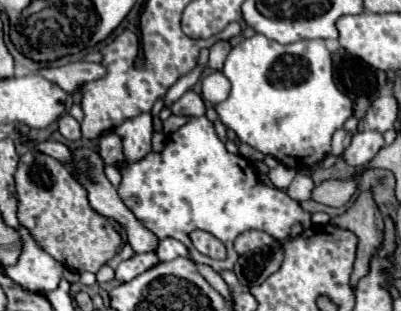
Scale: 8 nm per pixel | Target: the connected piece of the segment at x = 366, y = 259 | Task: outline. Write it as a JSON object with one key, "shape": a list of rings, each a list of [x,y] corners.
{"shape":[[[360,193],[360,197],[356,199],[356,203],[344,213],[332,219],[334,225],[348,229],[352,233],[356,233],[358,241],[358,257],[354,263],[354,271],[350,277],[350,285],[352,289],[356,287],[356,283],[368,275],[370,271],[370,259],[376,255],[376,251],[382,247],[384,241],[384,223],[382,223],[382,215],[372,199],[370,193]]]}

